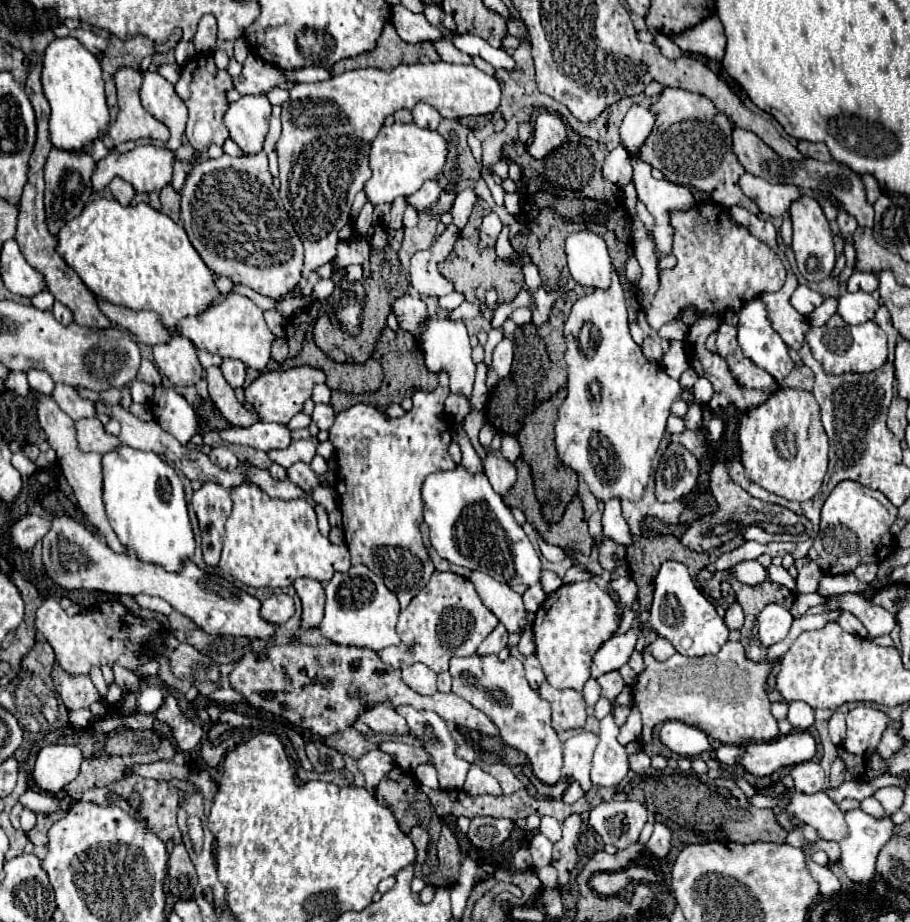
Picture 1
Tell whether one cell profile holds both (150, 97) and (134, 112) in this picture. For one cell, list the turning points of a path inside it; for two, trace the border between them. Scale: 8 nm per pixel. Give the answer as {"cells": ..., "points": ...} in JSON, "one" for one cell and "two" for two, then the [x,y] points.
{"cells":"two","points":[[142,73],[141,104],[149,114],[152,114],[159,122],[163,122],[170,130],[169,140],[160,144]]}

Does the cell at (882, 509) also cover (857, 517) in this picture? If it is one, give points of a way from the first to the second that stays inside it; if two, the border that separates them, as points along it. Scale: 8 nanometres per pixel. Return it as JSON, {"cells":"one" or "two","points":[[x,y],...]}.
{"cells":"one","points":[[870,516]]}

